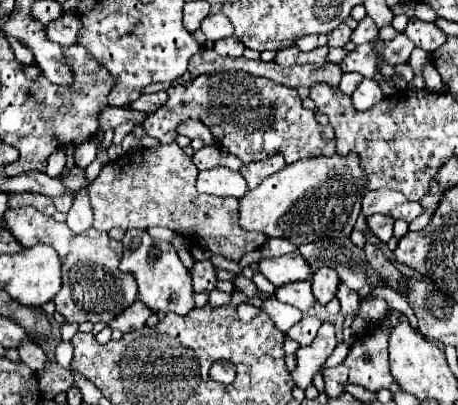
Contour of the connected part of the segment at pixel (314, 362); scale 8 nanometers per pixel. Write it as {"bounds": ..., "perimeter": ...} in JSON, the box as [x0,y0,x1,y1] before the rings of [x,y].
{"bounds":[292,322,336,388],"perimeter":[[[324,322],[310,346],[304,346],[296,352],[296,370],[292,372],[292,378],[298,388],[308,388],[312,386],[314,376],[322,370],[326,364],[326,358],[332,354],[336,346],[336,336],[334,336],[334,326]]]}

